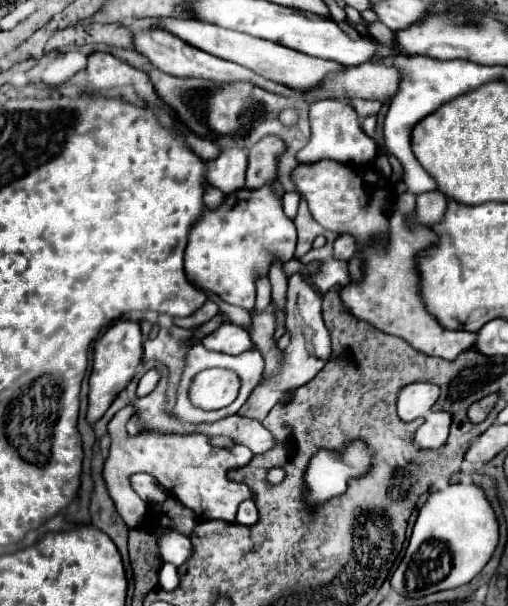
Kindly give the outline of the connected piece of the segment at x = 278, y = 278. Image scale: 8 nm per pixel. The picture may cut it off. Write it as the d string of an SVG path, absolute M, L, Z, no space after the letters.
M272 264L274 268L270 270L268 278L272 282L272 304L276 308L276 331L274 333L274 339L278 340L284 333L284 320L285 313L284 307L286 306L286 276L282 274L282 270L278 266L282 264Z

